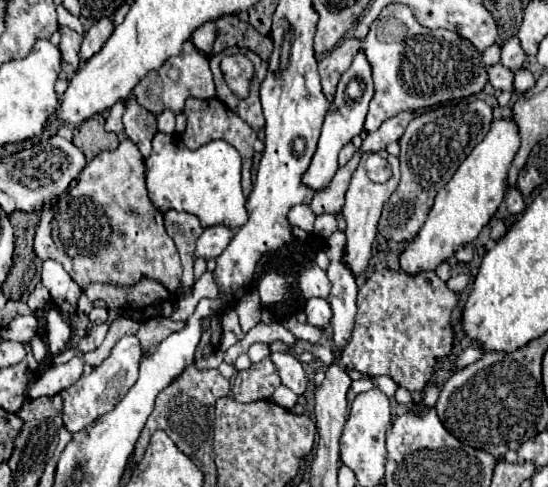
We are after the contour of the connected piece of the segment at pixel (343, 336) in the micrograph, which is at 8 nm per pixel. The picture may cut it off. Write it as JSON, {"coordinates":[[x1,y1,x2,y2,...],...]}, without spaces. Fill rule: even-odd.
{"coordinates":[[335,232,331,238,327,238,327,256,331,258,327,276,333,284,331,296,327,298,333,310,331,318,331,328,333,328,333,342,337,346,337,352,341,354,343,348,347,346,351,338,351,330,355,324,355,314,357,314,357,284,355,276,347,266,343,266,341,256,343,256,343,246,345,246,345,232]]}

